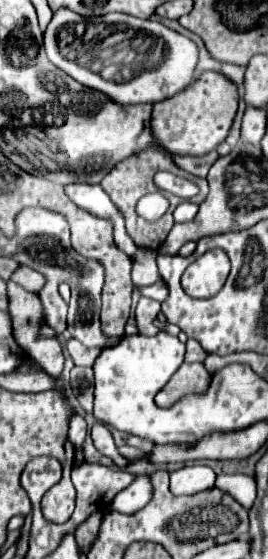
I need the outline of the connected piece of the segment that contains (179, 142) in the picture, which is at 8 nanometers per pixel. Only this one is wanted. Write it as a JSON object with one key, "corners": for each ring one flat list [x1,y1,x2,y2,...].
{"corners":[[206,71,188,85,182,93,164,99,154,105,152,111,152,133,156,141,174,155,206,155,216,149,230,133,238,111,238,85,226,75]]}

